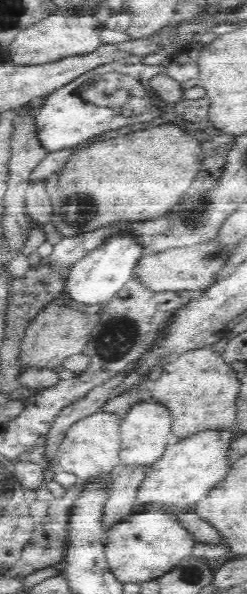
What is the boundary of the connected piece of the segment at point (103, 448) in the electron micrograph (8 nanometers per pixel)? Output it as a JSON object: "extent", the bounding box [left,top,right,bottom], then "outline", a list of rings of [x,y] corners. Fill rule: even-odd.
{"extent":[57,410,122,479],"outline":[[[103,410],[75,421],[66,430],[61,440],[58,449],[59,457],[57,457],[58,465],[81,479],[87,479],[89,476],[117,467],[122,447],[121,421],[122,415]]]}

